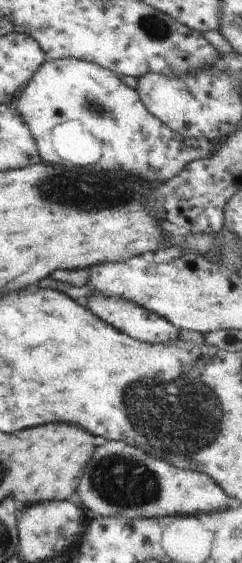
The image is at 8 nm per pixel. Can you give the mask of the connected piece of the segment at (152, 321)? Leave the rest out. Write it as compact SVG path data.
M94 294L86 300L86 307L92 313L134 339L162 345L179 339L179 329L169 321L123 297Z

